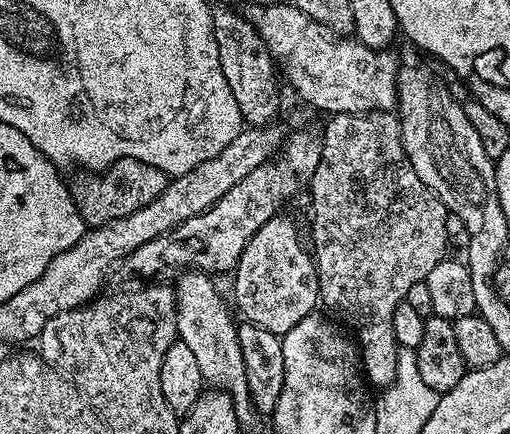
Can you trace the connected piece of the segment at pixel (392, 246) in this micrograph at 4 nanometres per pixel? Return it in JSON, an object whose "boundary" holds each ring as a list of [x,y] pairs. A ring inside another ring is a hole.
{"boundary":[[[393,112],[336,113],[329,120],[330,122],[327,123],[326,130],[321,130],[320,133],[322,138],[322,154],[308,186],[310,205],[314,208],[314,245],[312,244],[312,256],[314,258],[314,266],[318,272],[318,295],[321,304],[323,306],[327,305],[331,309],[329,312],[352,334],[360,354],[365,380],[371,386],[380,385],[379,387],[389,387],[397,377],[397,357],[400,348],[396,335],[393,334],[393,315],[396,307],[405,302],[411,286],[414,286],[415,283],[425,281],[428,271],[432,271],[432,267],[436,267],[436,263],[440,263],[447,256],[448,246],[446,244],[444,223],[446,222],[448,210],[446,204],[422,182],[420,175],[416,175],[412,163],[406,158],[404,143],[402,142],[402,127],[398,124],[398,118]]]}

